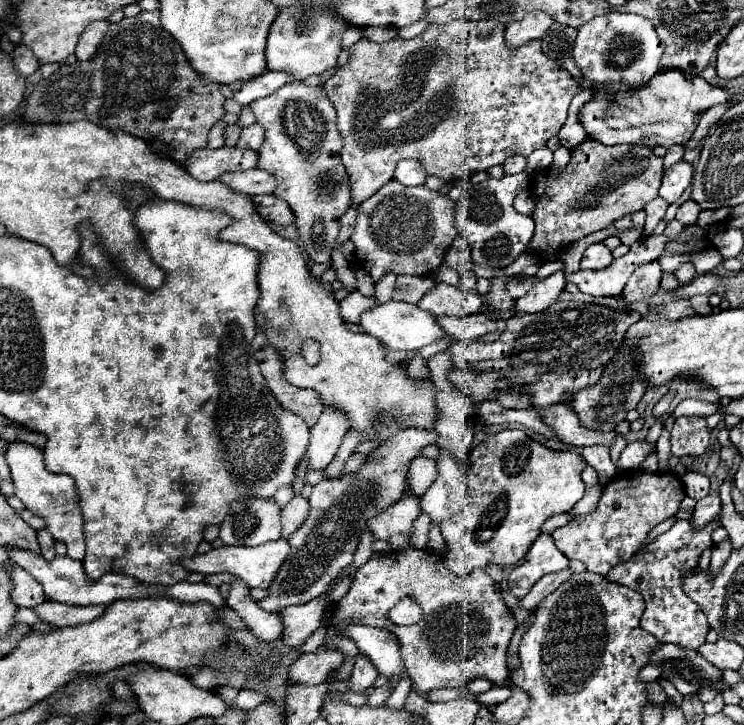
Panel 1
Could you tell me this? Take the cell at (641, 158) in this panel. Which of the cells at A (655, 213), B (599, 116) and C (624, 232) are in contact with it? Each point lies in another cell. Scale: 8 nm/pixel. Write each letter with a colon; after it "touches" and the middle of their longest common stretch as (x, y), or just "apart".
A: touches (648, 201)
B: touches (619, 143)
C: touches (623, 217)

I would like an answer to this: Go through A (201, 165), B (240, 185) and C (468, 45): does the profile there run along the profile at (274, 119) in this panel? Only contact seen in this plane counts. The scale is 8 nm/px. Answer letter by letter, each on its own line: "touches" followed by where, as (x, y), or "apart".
A: touches (258, 159)
B: touches (270, 174)
C: touches (342, 143)

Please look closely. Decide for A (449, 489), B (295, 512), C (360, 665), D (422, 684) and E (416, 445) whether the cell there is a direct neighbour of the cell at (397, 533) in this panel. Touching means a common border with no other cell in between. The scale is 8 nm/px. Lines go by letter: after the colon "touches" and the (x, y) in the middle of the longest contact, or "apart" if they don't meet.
A: touches (419, 505)
B: apart
C: apart
D: touches (403, 550)
E: touches (384, 509)

